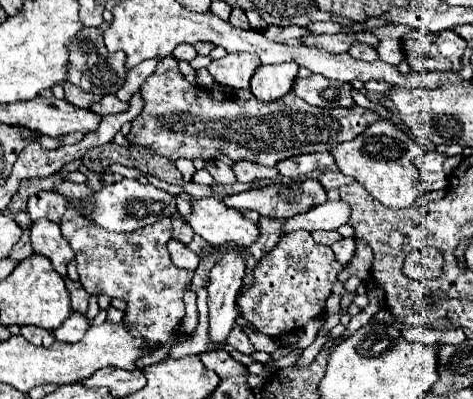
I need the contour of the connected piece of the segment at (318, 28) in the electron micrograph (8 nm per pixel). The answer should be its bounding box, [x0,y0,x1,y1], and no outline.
[306,22,341,34]

